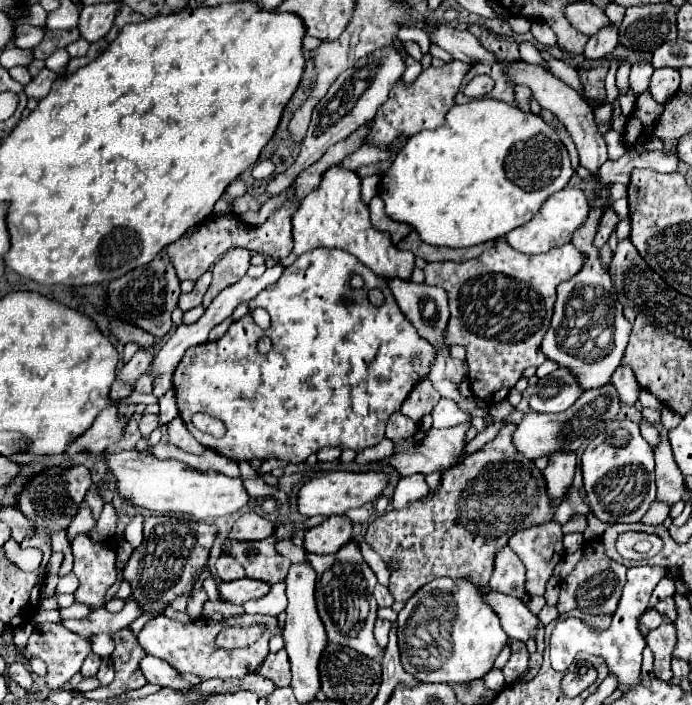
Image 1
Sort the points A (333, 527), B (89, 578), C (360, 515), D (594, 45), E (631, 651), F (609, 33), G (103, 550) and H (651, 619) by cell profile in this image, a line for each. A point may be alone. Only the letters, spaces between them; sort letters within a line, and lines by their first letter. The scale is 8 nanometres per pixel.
A
B G
C
D F
E
H

